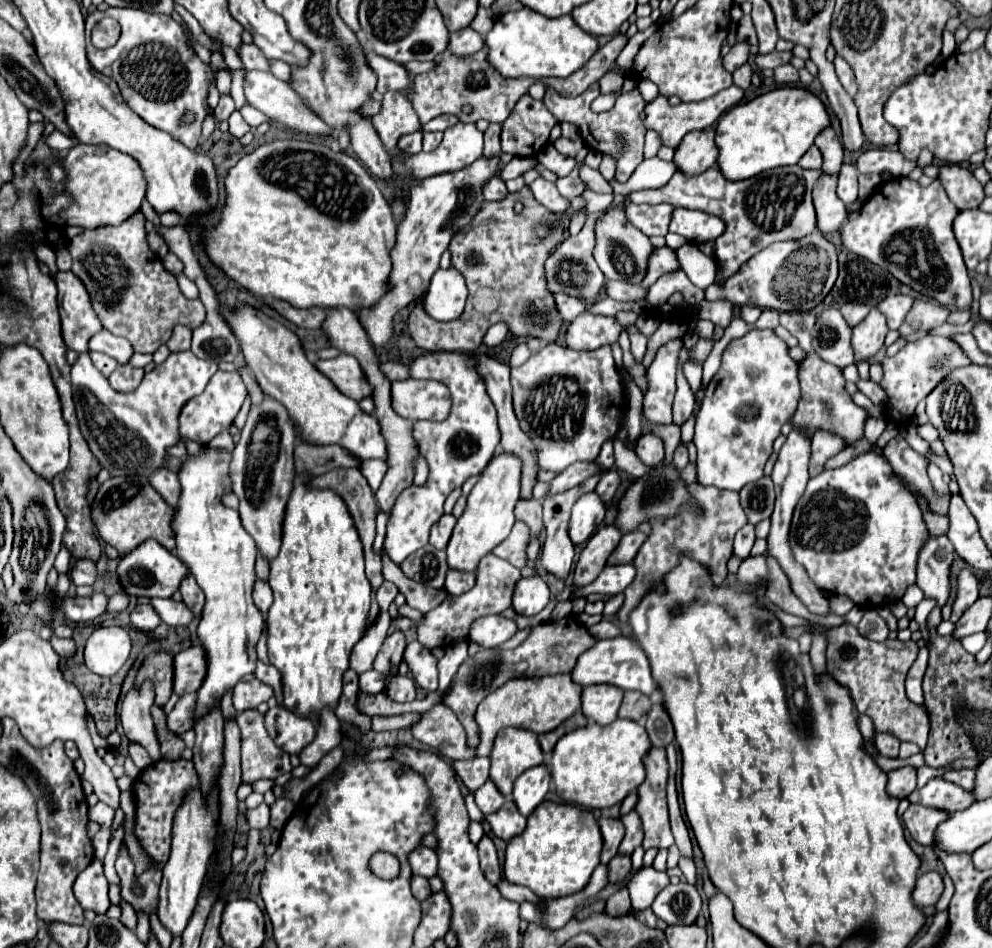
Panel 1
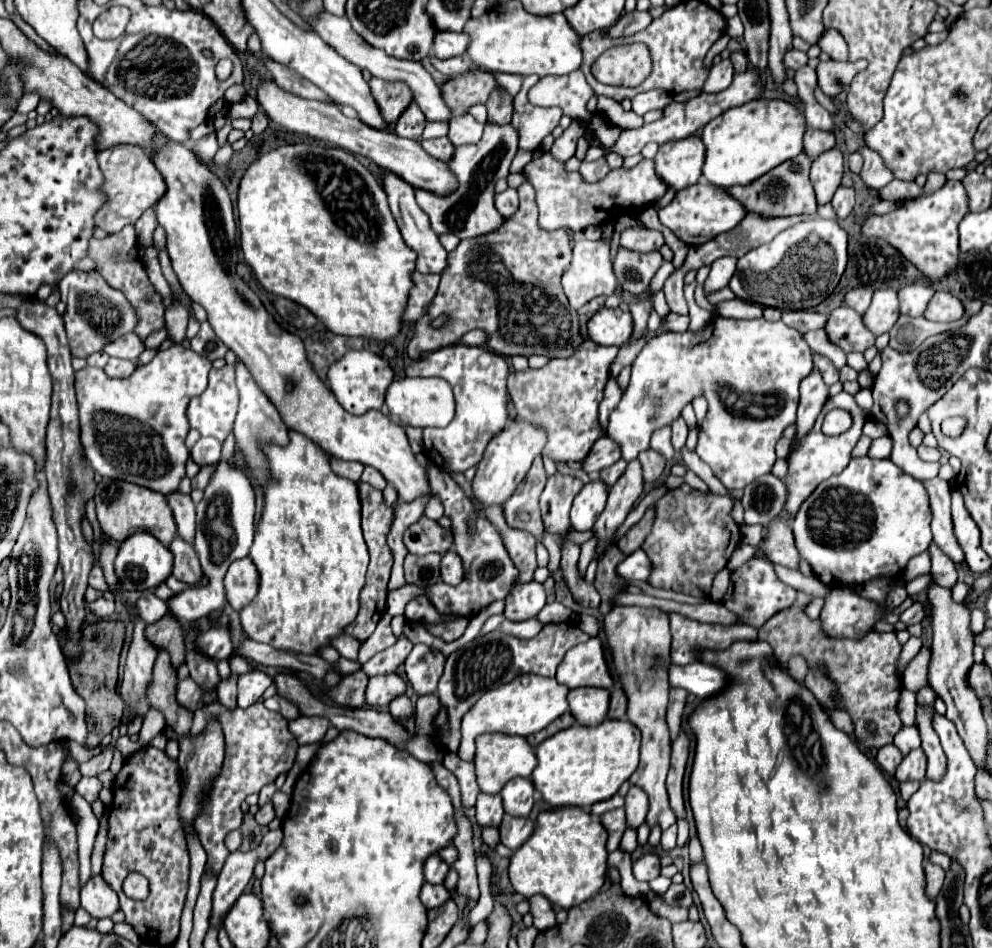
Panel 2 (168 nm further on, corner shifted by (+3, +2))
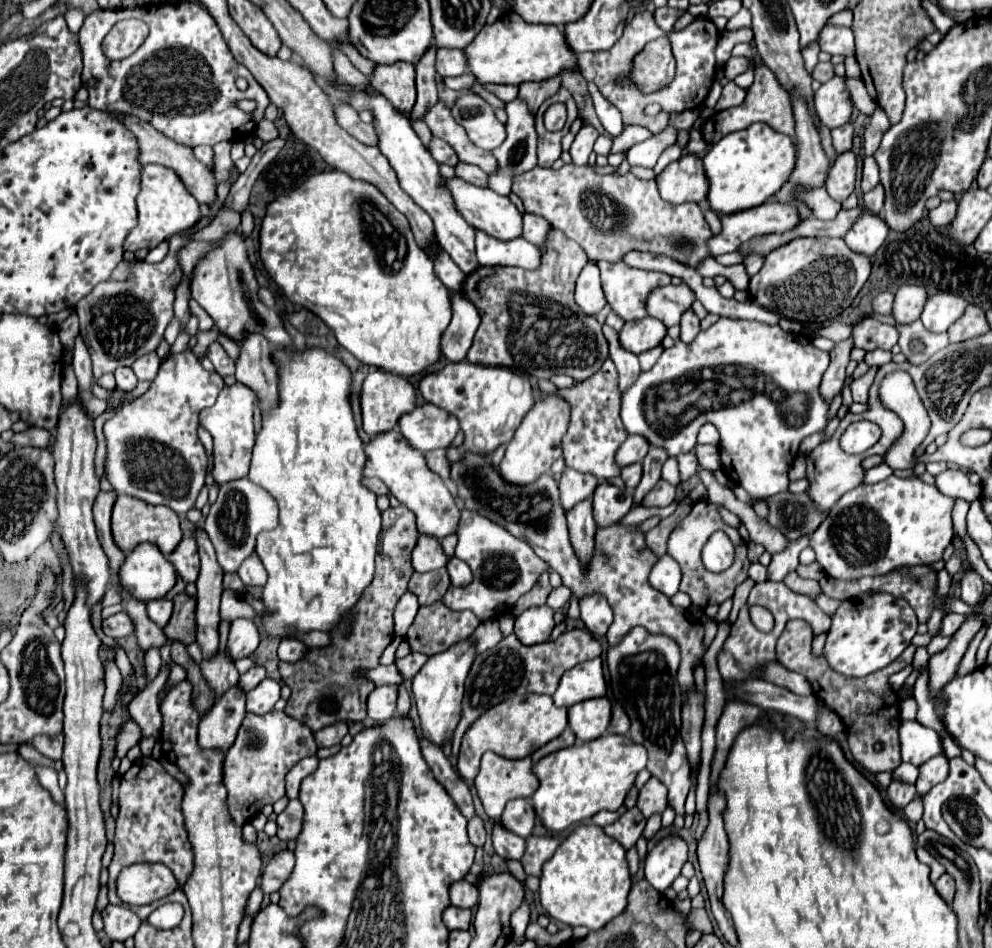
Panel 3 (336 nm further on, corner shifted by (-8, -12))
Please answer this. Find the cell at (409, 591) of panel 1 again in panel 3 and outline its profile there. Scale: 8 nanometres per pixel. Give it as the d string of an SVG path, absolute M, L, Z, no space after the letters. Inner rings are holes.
M442 600L420 606L412 626L408 628L406 642L414 652L434 656L452 644L468 638L480 620L472 612L454 612Z

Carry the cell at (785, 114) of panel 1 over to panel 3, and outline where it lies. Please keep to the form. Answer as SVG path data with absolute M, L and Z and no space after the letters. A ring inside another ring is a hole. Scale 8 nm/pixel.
M752 124L712 144L702 164L710 182L706 196L708 206L716 214L736 214L764 204L788 182L796 166L796 148L788 136L774 132L768 124Z

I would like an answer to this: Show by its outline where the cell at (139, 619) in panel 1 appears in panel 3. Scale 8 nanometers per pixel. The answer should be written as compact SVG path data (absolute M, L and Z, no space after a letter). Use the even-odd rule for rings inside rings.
M158 598L154 602L146 604L146 612L150 616L150 620L154 620L158 626L164 628L164 624L170 620L172 616L172 600L168 598Z

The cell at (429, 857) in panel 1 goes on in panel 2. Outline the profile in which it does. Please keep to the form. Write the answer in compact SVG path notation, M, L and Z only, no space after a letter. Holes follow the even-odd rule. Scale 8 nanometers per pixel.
M437 854L427 858L427 864L423 864L423 874L429 884L443 884L447 872L449 872L449 864L441 860Z

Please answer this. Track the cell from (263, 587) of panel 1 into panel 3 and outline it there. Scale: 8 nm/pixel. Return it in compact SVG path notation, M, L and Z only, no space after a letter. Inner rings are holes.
M258 554L250 556L250 560L244 560L240 564L238 576L246 586L264 586L266 584L266 570L262 568L262 560L258 560Z

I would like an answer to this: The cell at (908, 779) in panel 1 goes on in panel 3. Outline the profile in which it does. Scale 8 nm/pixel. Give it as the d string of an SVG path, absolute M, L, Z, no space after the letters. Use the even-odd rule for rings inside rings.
M944 754L930 758L920 766L920 776L916 782L918 794L926 794L932 786L936 786L938 782L944 782L946 776L948 776L948 758Z

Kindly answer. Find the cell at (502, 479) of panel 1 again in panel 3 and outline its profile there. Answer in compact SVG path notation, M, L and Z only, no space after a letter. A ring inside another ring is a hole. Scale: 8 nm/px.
M554 394L536 400L530 412L516 428L514 438L508 442L506 454L500 462L502 478L510 484L532 484L542 474L548 474L554 460L562 456L562 436L568 430L568 422L570 422L570 404L566 404L566 400Z

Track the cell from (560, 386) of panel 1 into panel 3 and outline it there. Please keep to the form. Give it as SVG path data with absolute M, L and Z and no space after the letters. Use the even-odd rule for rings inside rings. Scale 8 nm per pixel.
M608 358L604 366L584 382L574 384L572 388L558 390L558 396L566 398L572 404L570 428L564 436L564 460L568 466L578 468L580 472L590 472L598 480L608 480L620 476L616 464L616 450L626 440L628 432L620 420L620 390L618 390L618 370Z

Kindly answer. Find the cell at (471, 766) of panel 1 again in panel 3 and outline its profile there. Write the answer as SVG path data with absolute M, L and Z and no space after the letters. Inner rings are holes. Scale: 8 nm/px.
M474 816L468 822L468 838L470 838L470 844L474 848L484 846L484 842L486 842L486 830L484 830L484 824L482 824L482 820L478 816Z

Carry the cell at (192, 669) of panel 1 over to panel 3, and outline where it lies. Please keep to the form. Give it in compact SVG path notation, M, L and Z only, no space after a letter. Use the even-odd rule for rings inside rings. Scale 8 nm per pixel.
M248 618L232 620L230 636L228 636L228 650L234 660L250 656L258 648L258 642L260 642L260 632L254 620L248 620Z

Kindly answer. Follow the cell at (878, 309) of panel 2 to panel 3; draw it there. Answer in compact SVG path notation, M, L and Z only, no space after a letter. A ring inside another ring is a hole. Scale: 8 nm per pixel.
M904 284L902 288L898 288L894 300L894 312L892 312L896 322L910 324L918 320L926 304L926 298L928 298L926 288L922 288L920 284Z

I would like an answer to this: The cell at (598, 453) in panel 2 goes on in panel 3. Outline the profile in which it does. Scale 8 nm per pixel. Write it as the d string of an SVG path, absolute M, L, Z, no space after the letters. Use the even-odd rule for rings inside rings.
M628 436L626 442L618 448L616 460L620 466L642 462L644 456L648 454L648 450L650 450L650 444L646 444L644 436Z

